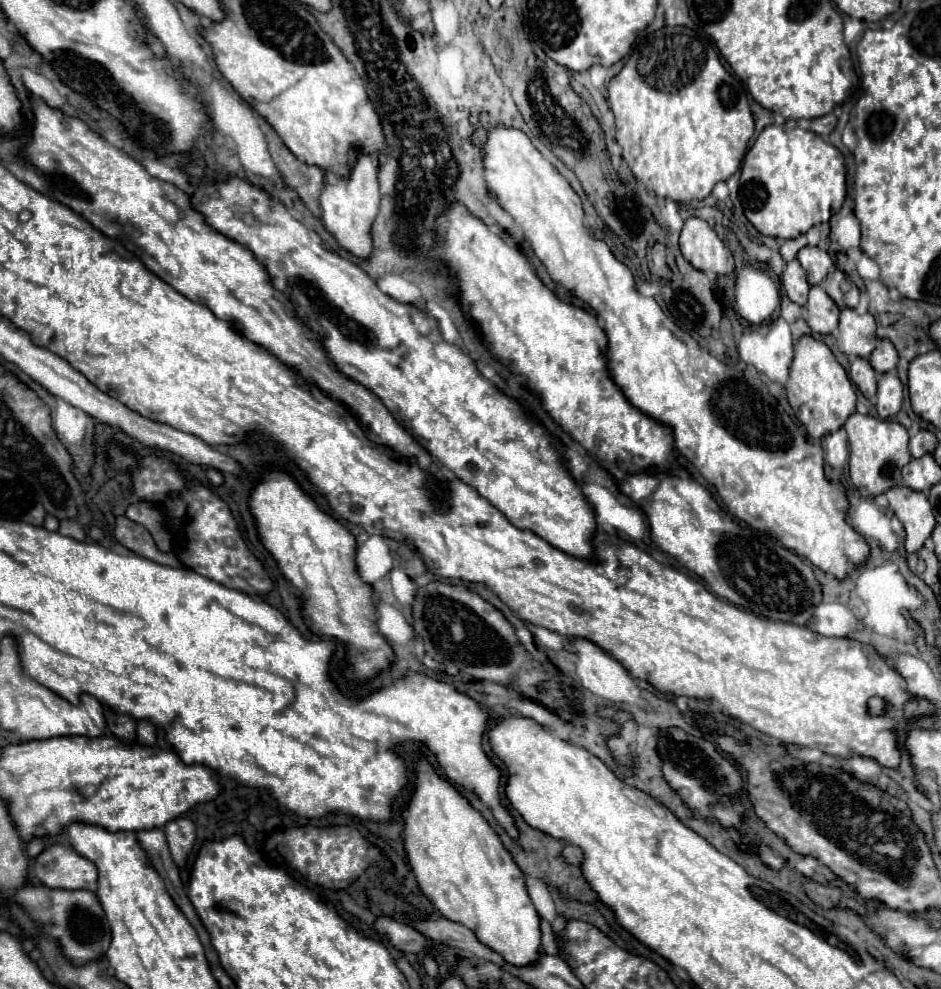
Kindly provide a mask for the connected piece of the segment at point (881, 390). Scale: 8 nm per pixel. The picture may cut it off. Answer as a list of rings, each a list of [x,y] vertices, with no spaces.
[[[895,371],[879,375],[877,381],[877,413],[881,419],[893,417],[903,403],[903,385]]]

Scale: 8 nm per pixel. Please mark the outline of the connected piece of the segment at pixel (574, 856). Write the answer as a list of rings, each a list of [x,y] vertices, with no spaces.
[[[569,843],[563,845],[561,855],[563,855],[565,863],[569,863],[569,865],[581,865],[581,861],[583,861],[583,851],[575,845],[569,845]]]

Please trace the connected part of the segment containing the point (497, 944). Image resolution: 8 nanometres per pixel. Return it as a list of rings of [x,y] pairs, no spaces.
[[[419,755],[415,759],[415,775],[417,779],[413,795],[405,803],[401,815],[405,823],[403,845],[421,891],[435,903],[443,917],[473,929],[479,941],[497,951],[505,961],[519,967],[531,965],[539,957],[541,931],[539,915],[527,895],[521,869],[515,865],[513,857],[503,847],[499,835],[489,827],[483,815],[447,779],[443,779],[435,771],[435,767],[427,761],[425,755]]]

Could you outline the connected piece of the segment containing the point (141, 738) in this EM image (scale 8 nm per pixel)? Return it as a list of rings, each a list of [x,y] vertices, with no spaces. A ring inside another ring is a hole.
[[[141,719],[137,721],[137,741],[143,745],[155,745],[155,727],[153,723]]]

